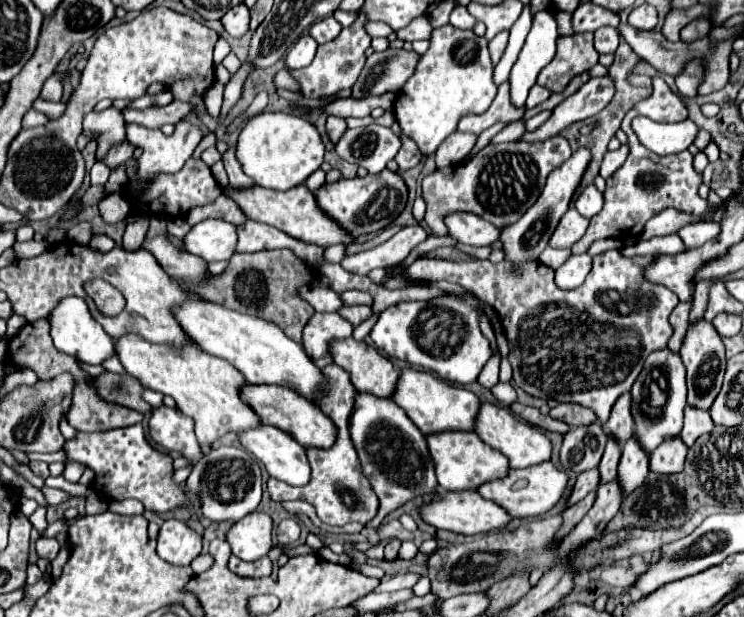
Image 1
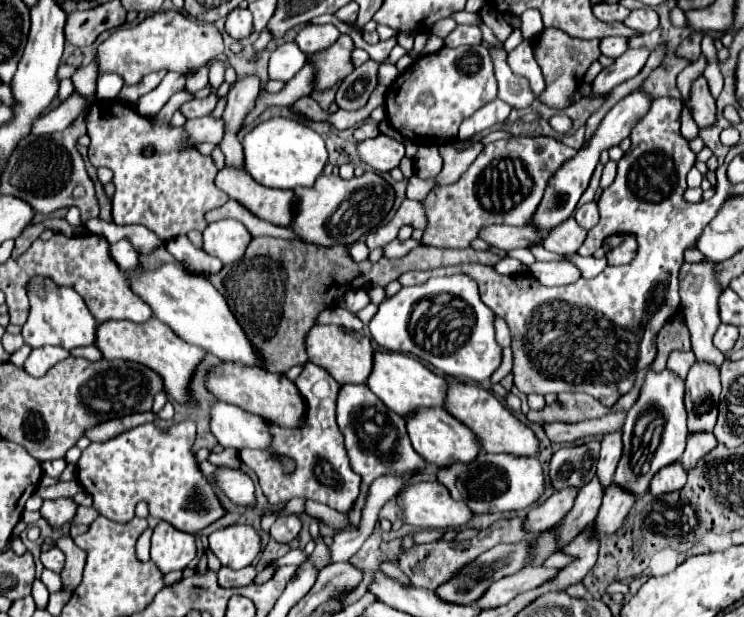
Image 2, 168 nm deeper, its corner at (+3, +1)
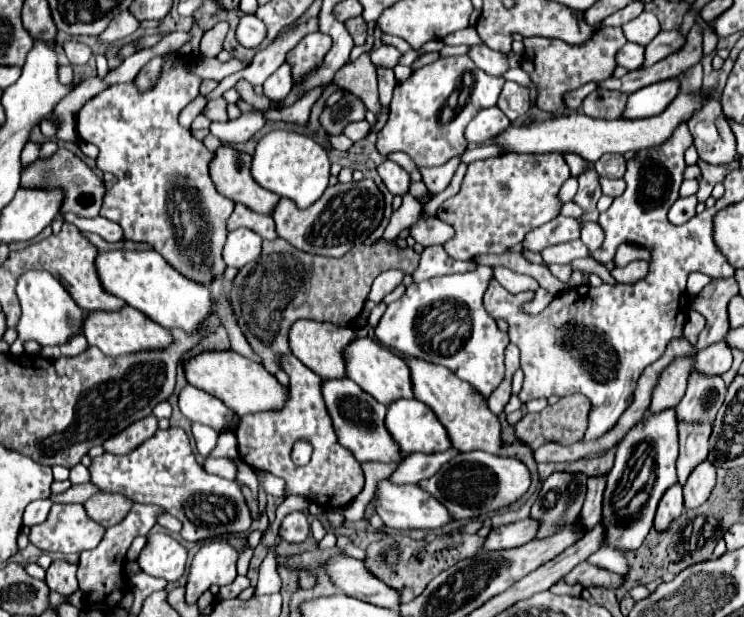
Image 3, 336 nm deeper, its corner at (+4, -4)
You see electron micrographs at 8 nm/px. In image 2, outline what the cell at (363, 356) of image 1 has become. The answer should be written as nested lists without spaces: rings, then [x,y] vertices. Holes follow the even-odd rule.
[[[312,326],[308,330],[308,360],[322,366],[328,374],[334,376],[338,384],[364,384],[372,372],[372,346],[370,338],[360,332],[348,332],[340,326]]]

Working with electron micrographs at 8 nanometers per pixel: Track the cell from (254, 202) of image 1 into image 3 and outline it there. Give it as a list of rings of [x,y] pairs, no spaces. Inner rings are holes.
[[[231,147],[217,149],[209,169],[215,189],[227,199],[245,205],[255,213],[271,215],[281,197],[255,183],[249,173],[249,163],[251,155],[247,153],[235,151]]]

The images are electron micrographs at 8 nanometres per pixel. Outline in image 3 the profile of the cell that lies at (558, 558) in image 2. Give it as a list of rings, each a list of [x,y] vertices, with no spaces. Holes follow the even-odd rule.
[[[603,546],[599,551],[592,554],[587,559],[587,562],[621,575],[624,575],[629,570],[626,557],[609,546]]]

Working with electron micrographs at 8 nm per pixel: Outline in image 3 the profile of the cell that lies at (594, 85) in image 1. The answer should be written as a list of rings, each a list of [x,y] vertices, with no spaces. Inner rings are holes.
[[[661,31],[647,47],[645,47],[645,61],[643,67],[651,67],[669,53],[675,53],[683,47],[685,37],[679,35],[679,31]]]

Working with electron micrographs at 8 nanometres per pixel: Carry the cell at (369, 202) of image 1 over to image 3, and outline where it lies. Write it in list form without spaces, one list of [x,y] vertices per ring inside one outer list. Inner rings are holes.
[[[363,179],[357,183],[351,181],[345,185],[337,183],[333,187],[327,187],[323,197],[307,209],[299,209],[291,199],[281,199],[271,217],[277,225],[277,235],[291,243],[295,249],[311,255],[343,257],[353,245],[363,243],[379,227],[383,211],[383,193],[373,179]]]

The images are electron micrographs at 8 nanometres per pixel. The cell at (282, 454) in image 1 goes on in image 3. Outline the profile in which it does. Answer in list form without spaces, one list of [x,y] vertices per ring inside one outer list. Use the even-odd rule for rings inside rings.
[[[187,385],[179,393],[179,409],[187,419],[213,427],[217,433],[237,433],[239,429],[241,417],[235,411],[231,411],[221,399],[215,399],[193,385]]]

